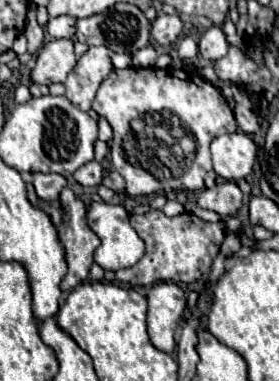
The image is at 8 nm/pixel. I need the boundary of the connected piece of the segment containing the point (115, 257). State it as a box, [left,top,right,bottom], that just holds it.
[87,201,145,271]

